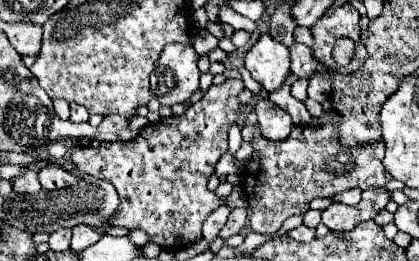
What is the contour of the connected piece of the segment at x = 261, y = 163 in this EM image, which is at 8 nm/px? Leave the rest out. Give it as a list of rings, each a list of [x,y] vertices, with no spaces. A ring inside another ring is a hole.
[[[255,124],[253,139],[253,157],[244,170],[245,191],[249,195],[251,207],[251,229],[255,233],[273,235],[279,231],[281,223],[291,215],[305,215],[309,211],[309,203],[315,197],[333,197],[335,193],[347,189],[367,189],[371,185],[387,185],[393,177],[383,167],[385,143],[383,139],[371,141],[371,165],[367,157],[361,157],[359,149],[343,147],[339,141],[339,133],[331,125],[321,127],[293,127],[291,135],[283,143],[267,143],[261,137],[259,124]],[[371,167],[371,179],[367,179]]]

